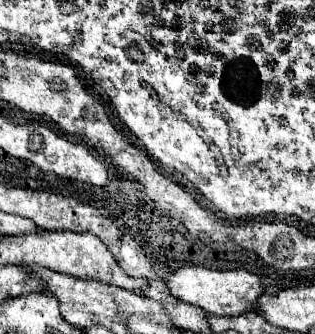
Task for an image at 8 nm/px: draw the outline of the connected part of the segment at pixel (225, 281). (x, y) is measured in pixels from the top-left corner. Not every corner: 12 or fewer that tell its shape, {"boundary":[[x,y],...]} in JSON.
{"boundary":[[181,267],[169,291],[217,317],[257,309],[265,287],[247,269]]}

